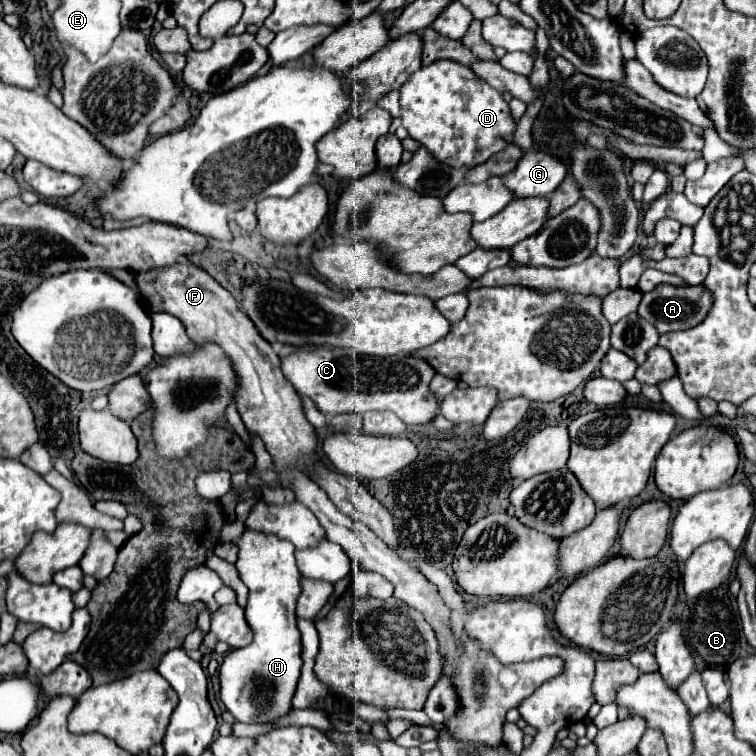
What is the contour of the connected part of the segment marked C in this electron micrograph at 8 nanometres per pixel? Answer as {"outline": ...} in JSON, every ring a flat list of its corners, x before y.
{"outline":[[297,349,281,361,283,375,293,383,301,397,309,397,315,407,331,417,341,413,393,411,407,425,429,423,437,415,435,395,429,391,429,381,435,371,419,359,407,355,369,357,351,349]]}

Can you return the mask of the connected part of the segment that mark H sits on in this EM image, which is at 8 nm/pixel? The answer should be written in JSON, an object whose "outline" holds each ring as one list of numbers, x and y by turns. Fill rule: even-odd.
{"outline":[[245,531,237,541,239,559,237,569,241,581,249,587,249,601,245,607,245,619,253,629,253,641,247,647,233,649,225,655,223,665,219,667,219,681,221,681,221,701,225,703,227,711,239,723,273,723,293,709,291,699,297,691,297,681,301,675,301,633,297,629,297,615,295,605,297,597,301,595,301,573,295,565,295,547,289,541,281,541,273,535,263,535,255,531]]}

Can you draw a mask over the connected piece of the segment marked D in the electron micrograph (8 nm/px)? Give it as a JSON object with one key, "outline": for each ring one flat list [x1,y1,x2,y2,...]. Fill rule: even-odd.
{"outline":[[435,61,409,75,401,85,399,103,409,137,425,145,437,161,451,167,473,167,487,161,511,141,515,131,515,121,501,93,457,61]]}

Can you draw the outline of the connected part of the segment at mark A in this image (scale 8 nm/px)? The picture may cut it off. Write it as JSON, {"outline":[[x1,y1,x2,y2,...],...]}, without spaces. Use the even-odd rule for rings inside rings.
{"outline":[[657,285,653,291,643,293,643,299,639,303,637,313,645,321,655,325,655,329,663,335,663,333,669,333,669,331,685,331,685,329,699,325,703,321,703,317,707,315,711,303,713,303,711,293,705,291,701,285,683,287,683,289,673,287,673,285]]}

